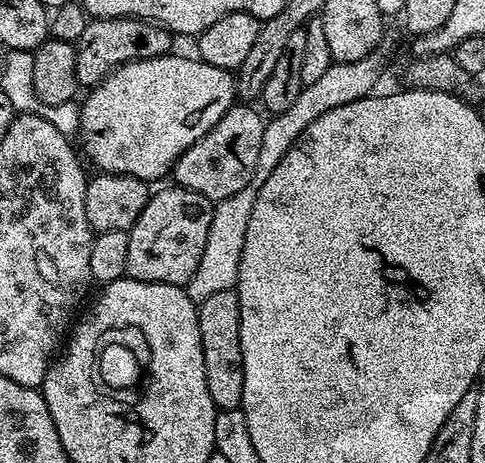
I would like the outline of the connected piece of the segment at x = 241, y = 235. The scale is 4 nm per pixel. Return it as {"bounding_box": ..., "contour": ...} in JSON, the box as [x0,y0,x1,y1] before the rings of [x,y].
{"bounding_box":[186,37,395,305],"contour":[[[385,37],[362,61],[350,61],[349,63],[333,61],[330,69],[326,69],[326,74],[320,80],[313,81],[311,85],[304,85],[302,93],[298,93],[298,98],[294,100],[294,105],[290,105],[290,109],[272,115],[265,122],[262,133],[262,149],[258,149],[258,165],[254,165],[252,179],[242,189],[238,189],[238,193],[234,193],[234,197],[219,200],[212,208],[210,233],[206,237],[206,249],[202,249],[202,261],[198,261],[198,269],[194,269],[194,277],[190,277],[190,281],[186,284],[186,290],[192,303],[199,305],[202,301],[207,301],[214,293],[231,291],[235,288],[238,281],[238,269],[242,261],[242,245],[246,245],[246,225],[250,225],[250,215],[254,213],[254,201],[258,197],[258,189],[264,184],[266,177],[270,177],[270,173],[274,173],[278,161],[282,161],[286,157],[286,153],[292,150],[294,141],[298,141],[298,137],[305,134],[308,128],[316,124],[319,119],[322,119],[327,111],[338,109],[338,105],[350,105],[350,101],[366,99],[373,94],[377,90],[376,82],[383,77],[384,70],[387,69],[388,62],[391,61],[395,51],[395,41],[391,37]]]}

